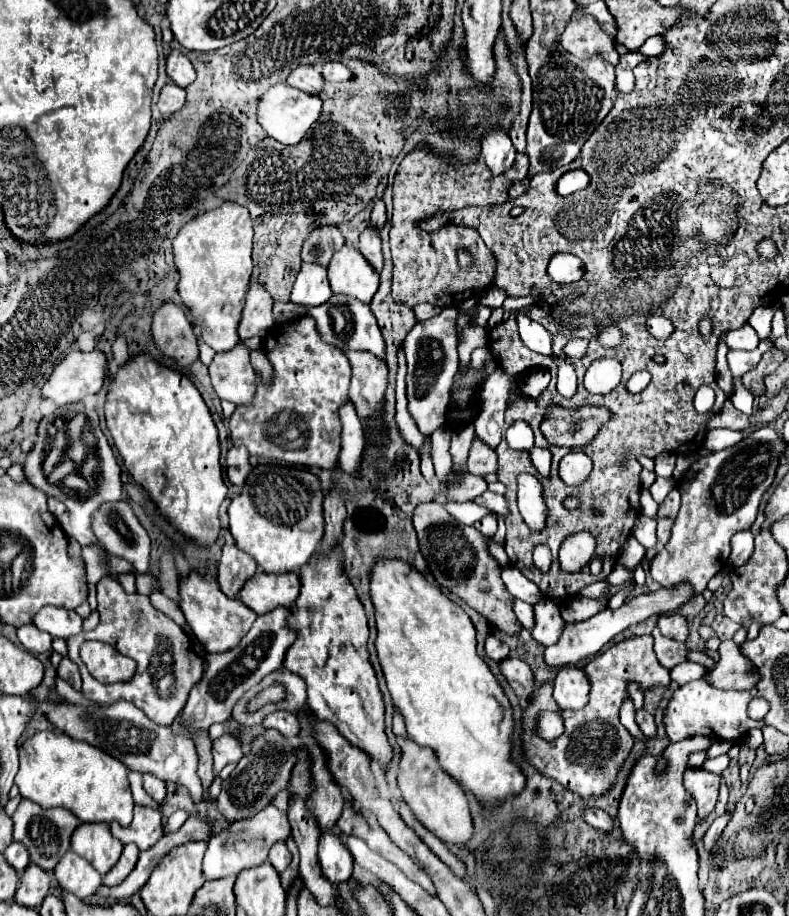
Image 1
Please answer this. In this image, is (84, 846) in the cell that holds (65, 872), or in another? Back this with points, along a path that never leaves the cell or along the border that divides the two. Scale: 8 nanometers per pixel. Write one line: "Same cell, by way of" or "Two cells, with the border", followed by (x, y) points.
Two cells, with the border (70, 851), (76, 852), (81, 858), (87, 860), (102, 877)

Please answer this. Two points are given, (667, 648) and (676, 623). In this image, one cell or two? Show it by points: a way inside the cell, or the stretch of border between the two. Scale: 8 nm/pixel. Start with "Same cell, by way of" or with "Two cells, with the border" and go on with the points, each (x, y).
Two cells, with the border (657, 626), (658, 628), (660, 628), (660, 631), (663, 633), (663, 636), (676, 640), (677, 642), (685, 643)

